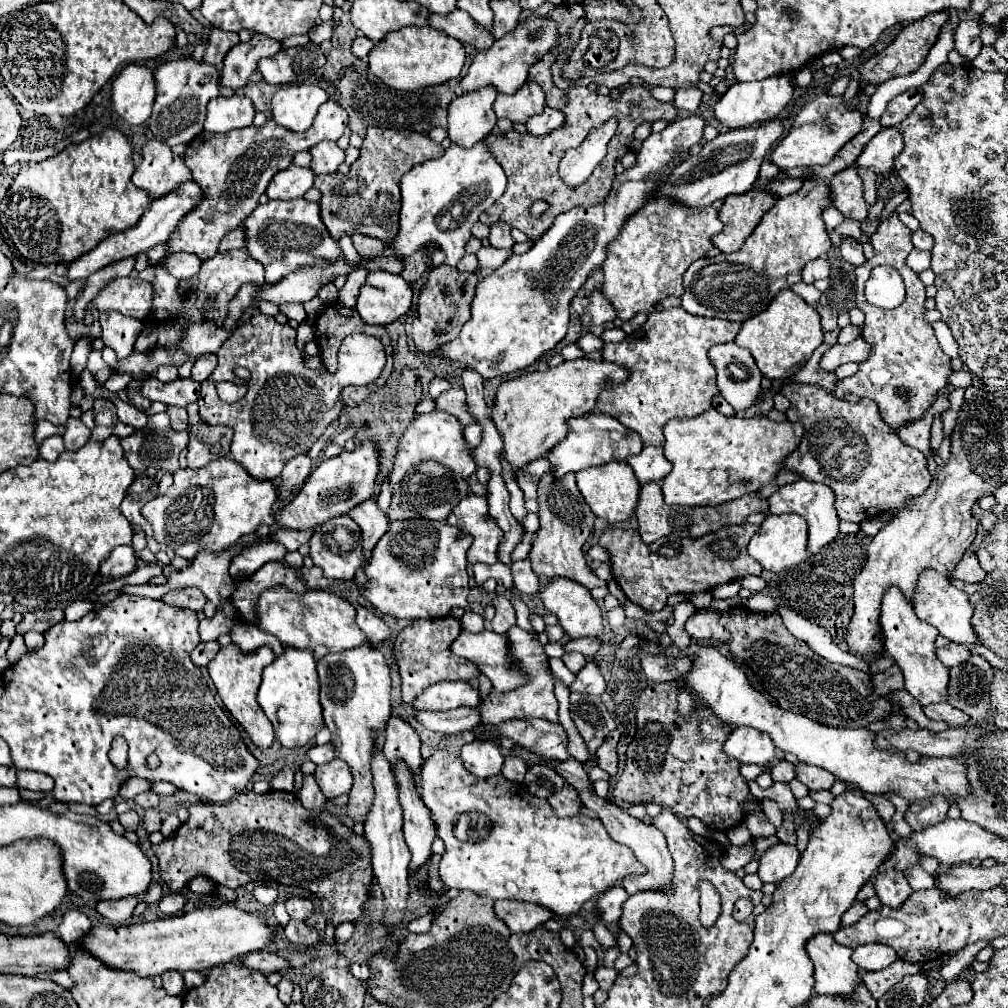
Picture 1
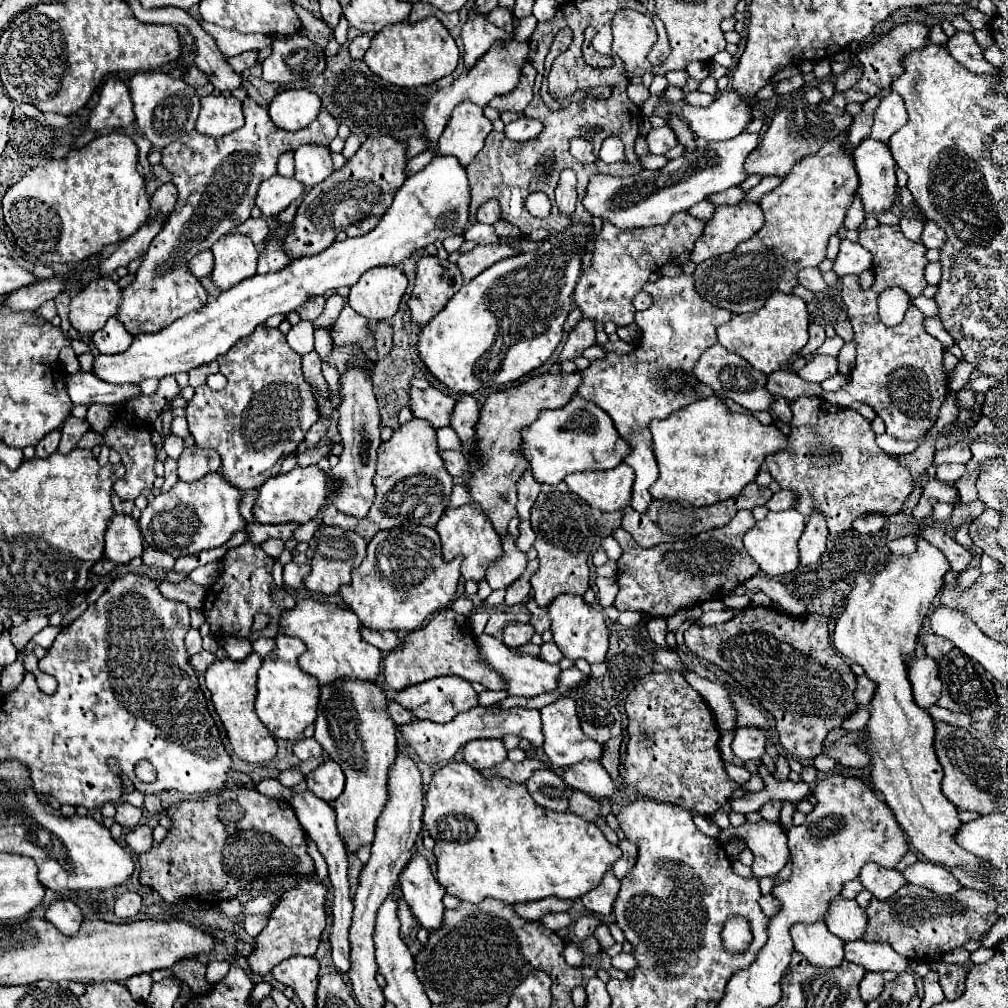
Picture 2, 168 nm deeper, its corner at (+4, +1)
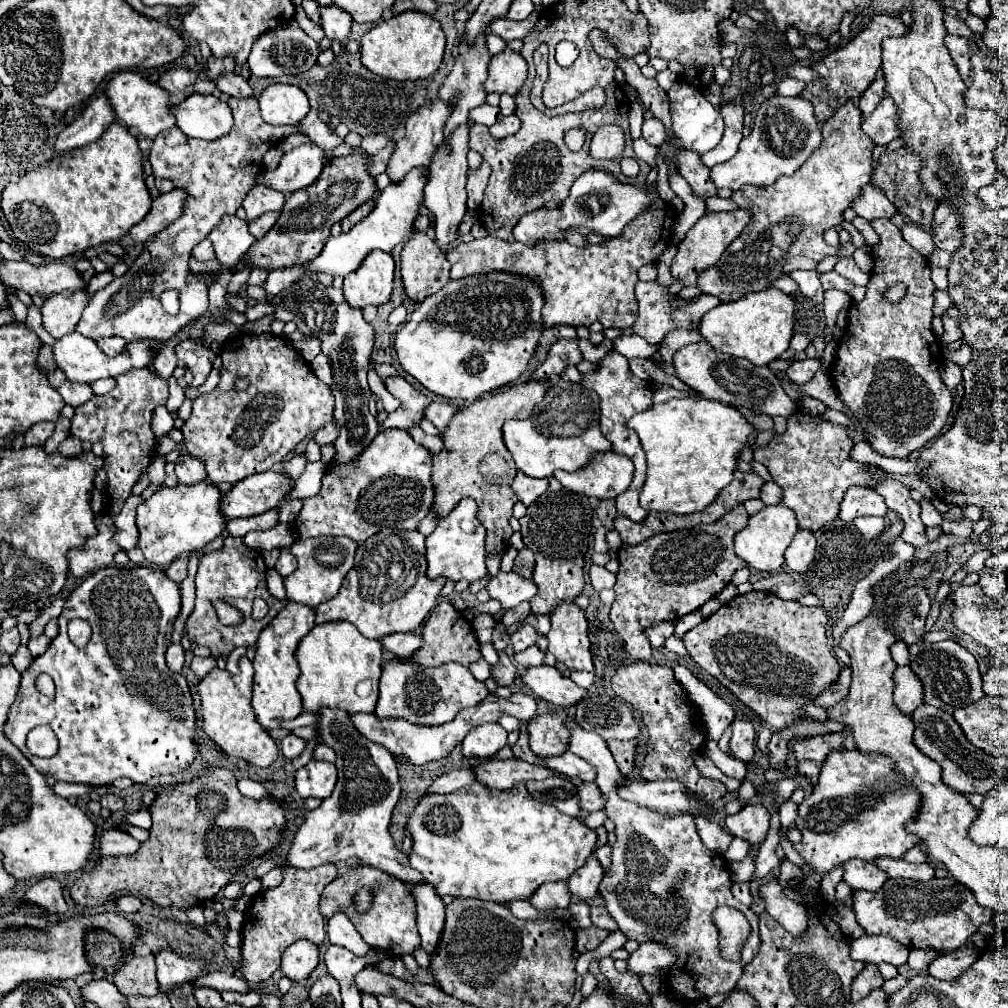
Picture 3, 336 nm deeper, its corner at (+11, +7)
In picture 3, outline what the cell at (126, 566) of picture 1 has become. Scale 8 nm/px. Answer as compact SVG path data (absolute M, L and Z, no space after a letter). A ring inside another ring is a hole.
M128 497L122 511L118 515L112 515L112 525L116 529L114 541L120 545L120 549L130 551L138 545L138 529L136 529L136 507L142 503L140 497Z

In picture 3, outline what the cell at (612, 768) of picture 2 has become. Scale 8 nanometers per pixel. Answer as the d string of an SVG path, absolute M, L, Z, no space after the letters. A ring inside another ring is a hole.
M610 739L608 741L608 749L614 755L614 759L616 759L618 769L620 769L622 775L626 775L626 773L632 771L632 765L634 765L634 747L636 747L634 739L626 739L626 741Z

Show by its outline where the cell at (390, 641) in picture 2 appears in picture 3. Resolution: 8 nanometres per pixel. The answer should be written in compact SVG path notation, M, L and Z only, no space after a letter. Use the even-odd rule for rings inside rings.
M390 633L390 635L380 637L378 641L384 649L388 649L400 657L412 657L412 653L422 645L420 635L416 635L416 633Z

